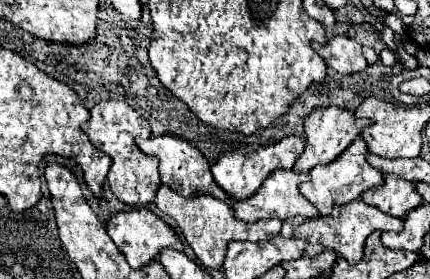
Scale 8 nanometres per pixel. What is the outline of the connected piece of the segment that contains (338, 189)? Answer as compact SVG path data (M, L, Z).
M359 137L359 139L355 139L355 143L351 143L351 147L347 147L347 151L343 151L343 155L339 159L335 159L329 165L321 165L321 167L311 169L309 181L299 185L301 193L321 211L321 215L329 215L333 207L359 199L361 193L371 189L371 187L381 187L383 185L383 173L375 171L367 163L365 157L367 157L367 145Z

